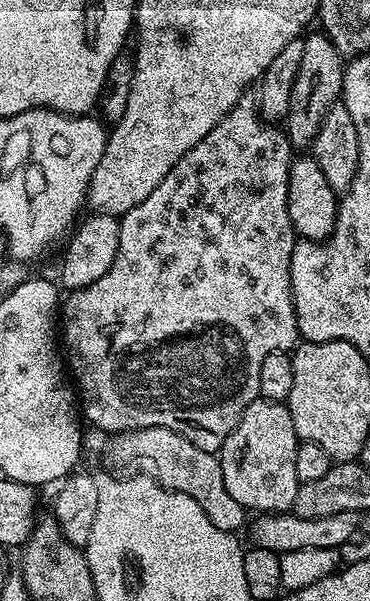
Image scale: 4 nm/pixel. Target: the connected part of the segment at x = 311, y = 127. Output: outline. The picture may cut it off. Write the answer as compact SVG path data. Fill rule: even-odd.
M310 34L303 38L301 64L297 68L297 80L293 84L293 96L289 96L289 112L285 119L287 139L295 148L310 147L321 128L321 120L325 120L325 112L329 112L331 105L340 101L343 93L343 55L337 52L326 34Z

